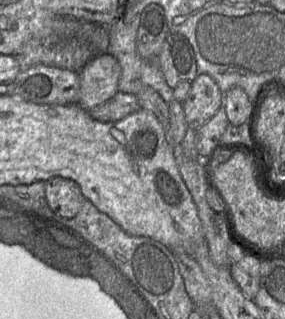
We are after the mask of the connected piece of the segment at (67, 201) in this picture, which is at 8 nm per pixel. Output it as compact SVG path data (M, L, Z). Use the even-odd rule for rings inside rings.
M60 176L45 181L45 194L50 208L66 218L73 218L86 200L74 180Z

